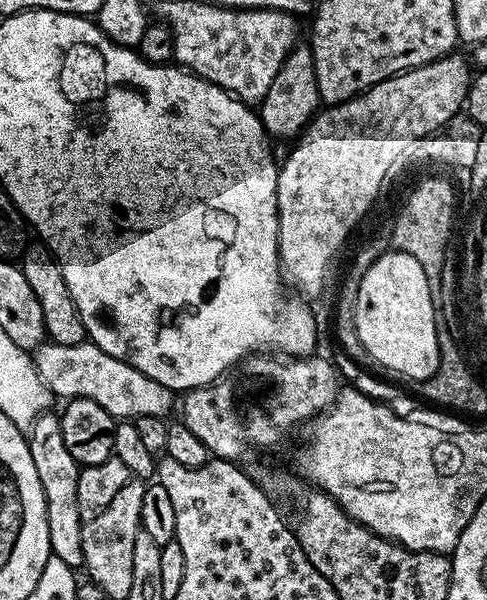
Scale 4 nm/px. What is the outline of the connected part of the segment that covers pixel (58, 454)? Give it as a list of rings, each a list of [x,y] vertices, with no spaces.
[[[54,411],[40,414],[28,430],[28,440],[32,463],[36,463],[36,475],[40,475],[40,487],[44,487],[51,554],[68,568],[77,570],[84,559],[84,547],[80,539],[80,503],[76,495],[80,466],[76,459],[72,459],[72,454],[64,444],[59,414]]]

